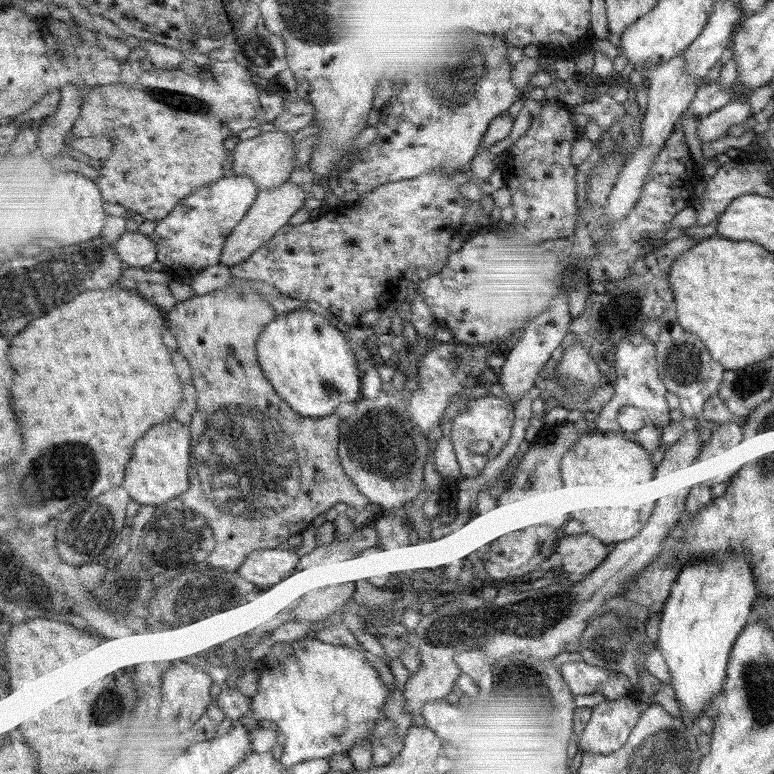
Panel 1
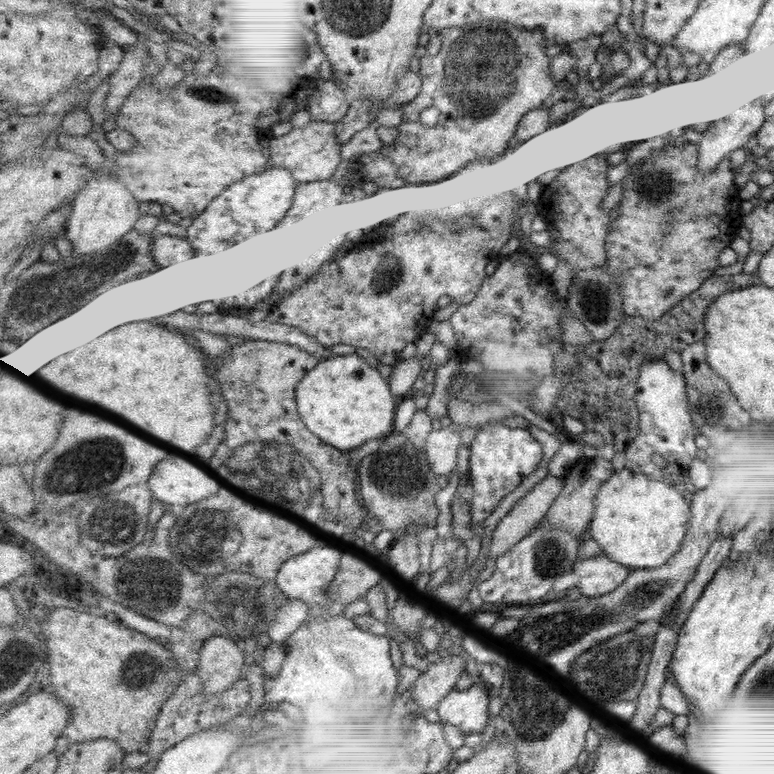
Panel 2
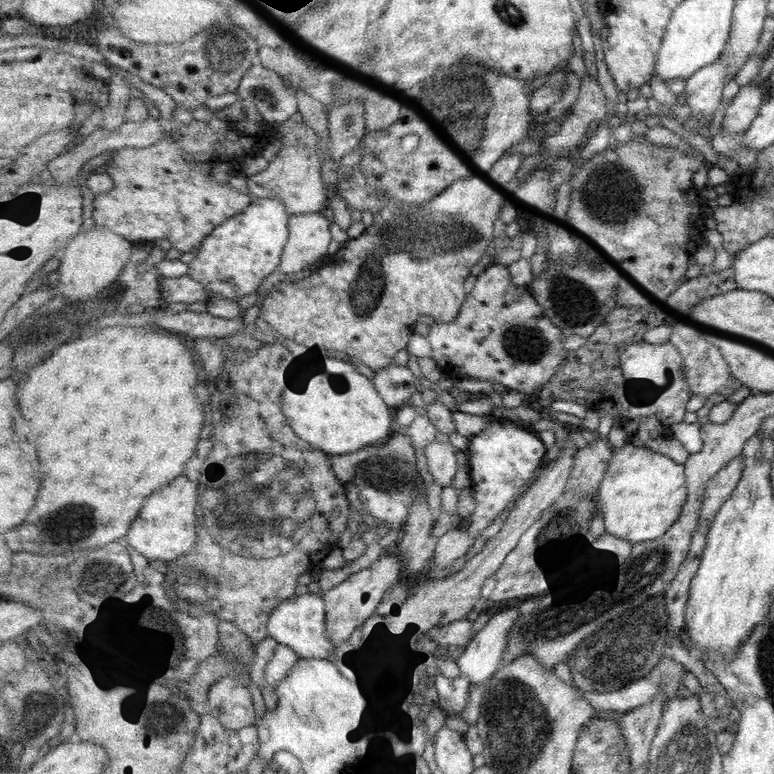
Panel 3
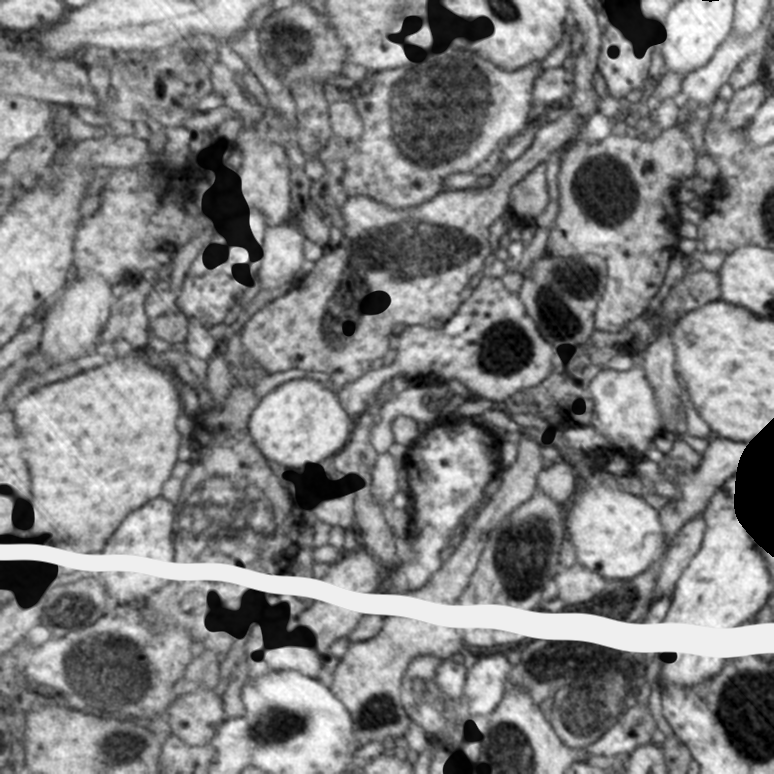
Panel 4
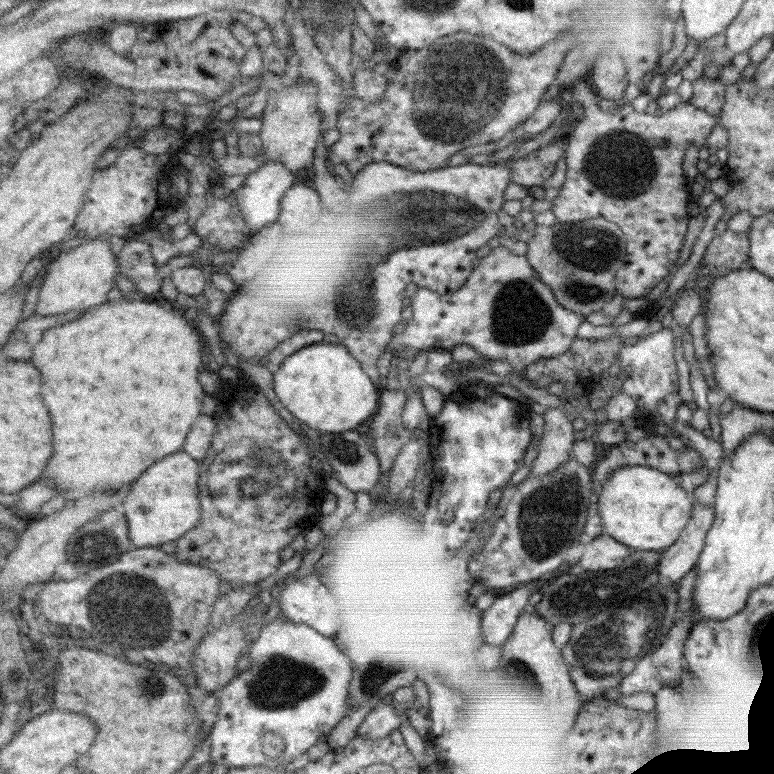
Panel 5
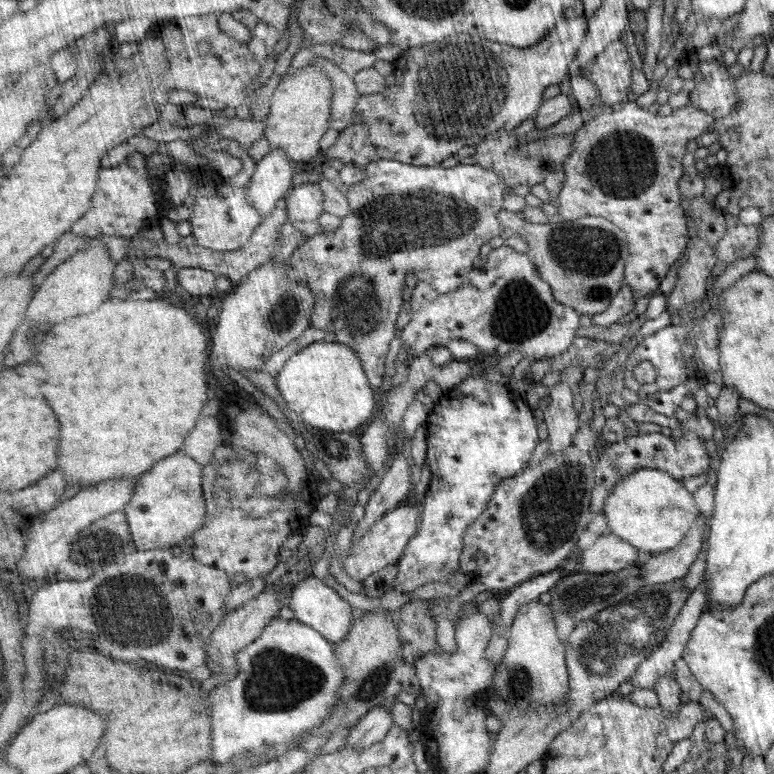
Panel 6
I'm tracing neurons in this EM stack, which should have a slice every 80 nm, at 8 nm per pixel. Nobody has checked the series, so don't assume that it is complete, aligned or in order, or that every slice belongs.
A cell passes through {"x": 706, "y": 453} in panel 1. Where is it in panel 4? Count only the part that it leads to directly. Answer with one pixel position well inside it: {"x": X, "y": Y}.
{"x": 685, "y": 542}

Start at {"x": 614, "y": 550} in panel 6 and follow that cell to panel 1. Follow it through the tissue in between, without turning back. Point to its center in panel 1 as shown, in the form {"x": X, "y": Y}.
{"x": 583, "y": 554}

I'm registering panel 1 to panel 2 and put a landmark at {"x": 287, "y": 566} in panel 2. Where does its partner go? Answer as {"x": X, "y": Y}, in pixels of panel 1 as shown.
{"x": 253, "y": 567}

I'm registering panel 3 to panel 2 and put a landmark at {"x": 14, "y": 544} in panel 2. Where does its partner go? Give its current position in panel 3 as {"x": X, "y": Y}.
{"x": 9, "y": 606}

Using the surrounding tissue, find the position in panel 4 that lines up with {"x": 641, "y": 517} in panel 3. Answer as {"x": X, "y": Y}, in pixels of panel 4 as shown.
{"x": 608, "y": 554}

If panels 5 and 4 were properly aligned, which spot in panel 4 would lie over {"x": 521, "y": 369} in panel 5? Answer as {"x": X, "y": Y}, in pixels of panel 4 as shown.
{"x": 500, "y": 396}

